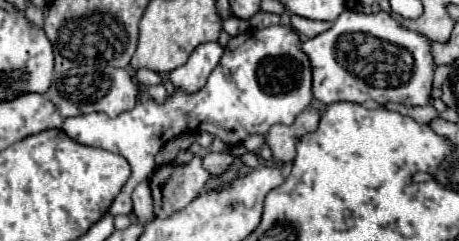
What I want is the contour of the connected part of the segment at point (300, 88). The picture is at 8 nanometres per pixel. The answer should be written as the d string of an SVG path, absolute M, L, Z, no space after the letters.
M269 26L265 30L249 30L233 36L221 62L197 94L187 96L177 90L165 104L153 100L139 104L131 114L135 124L141 126L117 126L117 118L95 112L67 118L63 131L79 144L115 152L129 162L131 176L109 208L109 212L117 216L133 212L131 194L135 186L155 170L155 154L173 136L189 130L209 132L231 146L243 142L247 134L267 134L273 124L291 124L311 100L311 68L301 50L299 34L289 26Z

